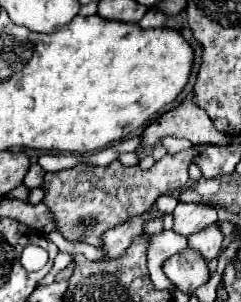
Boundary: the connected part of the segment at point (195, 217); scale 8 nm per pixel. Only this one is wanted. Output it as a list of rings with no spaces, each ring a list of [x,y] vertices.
[[[179,203],[173,211],[173,231],[189,237],[201,229],[207,229],[217,221],[217,211],[207,205],[193,205],[193,203]]]

